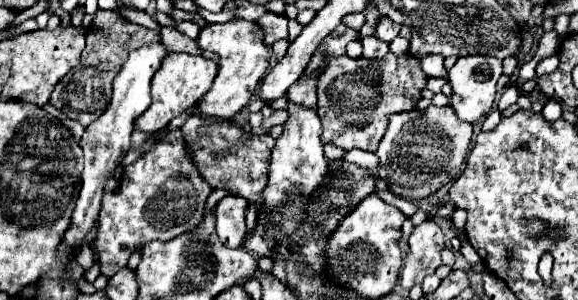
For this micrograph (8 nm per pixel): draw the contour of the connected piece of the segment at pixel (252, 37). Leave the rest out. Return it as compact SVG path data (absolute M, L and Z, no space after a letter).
M231 19L221 25L205 25L201 29L201 33L197 37L197 45L203 51L217 53L221 59L219 73L213 81L211 91L207 91L207 95L203 95L203 99L199 101L199 111L205 117L231 119L235 113L239 113L251 101L251 95L253 95L257 83L261 81L261 77L265 75L265 71L269 69L269 59L271 59L271 51L263 43L263 29L259 29L259 27L261 25L257 25L253 21Z

